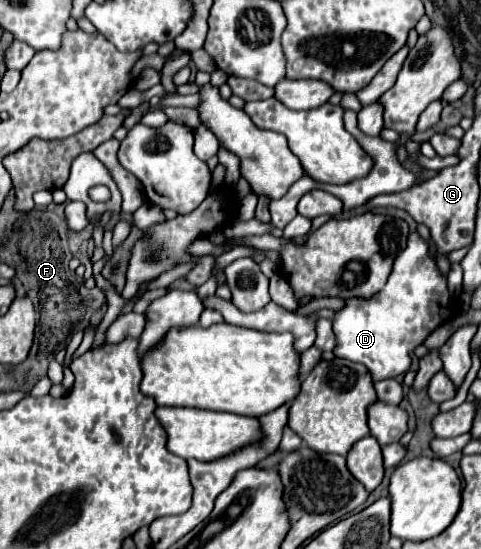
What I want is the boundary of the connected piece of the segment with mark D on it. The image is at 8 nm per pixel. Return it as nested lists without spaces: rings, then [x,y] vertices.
[[[413,231],[407,247],[393,263],[387,285],[371,299],[345,299],[345,307],[335,311],[333,333],[337,345],[333,353],[335,357],[363,363],[375,381],[395,379],[397,375],[409,371],[415,347],[419,347],[439,325],[453,319],[455,309],[457,307],[453,305],[447,289],[447,277],[439,273],[435,257],[429,251],[429,243]]]

